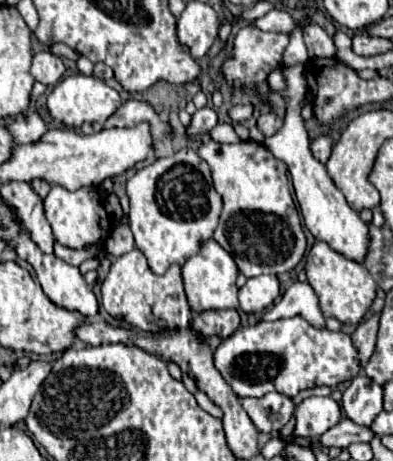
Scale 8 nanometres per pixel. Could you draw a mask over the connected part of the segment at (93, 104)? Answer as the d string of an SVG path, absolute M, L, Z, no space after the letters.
M69 75L61 79L47 97L47 109L51 117L63 123L65 127L73 127L73 129L79 129L83 123L95 123L95 121L105 123L107 117L111 117L121 103L123 101L115 89L111 89L101 79L87 75Z

